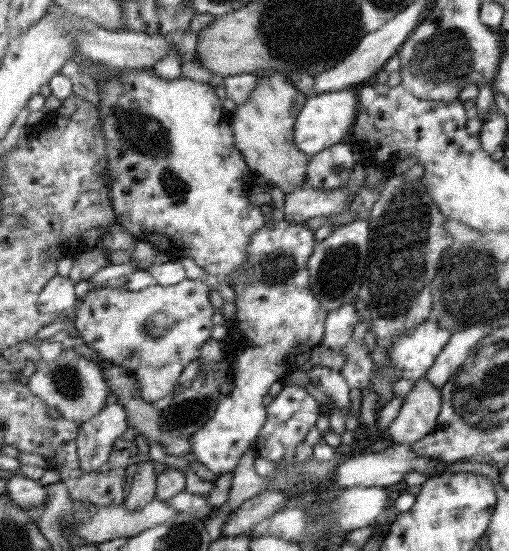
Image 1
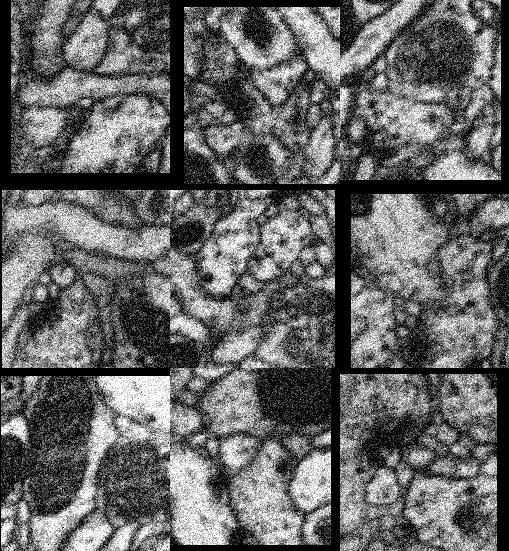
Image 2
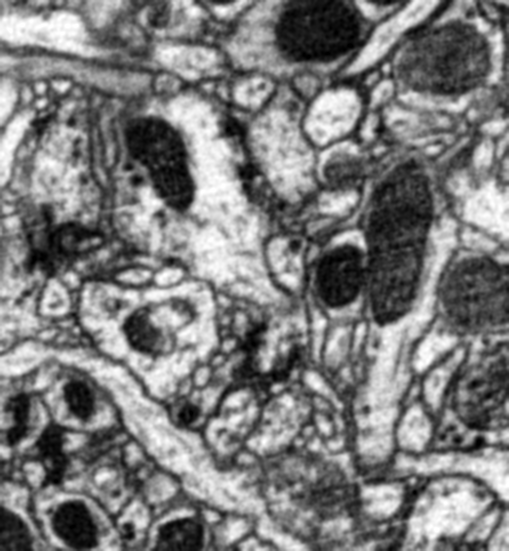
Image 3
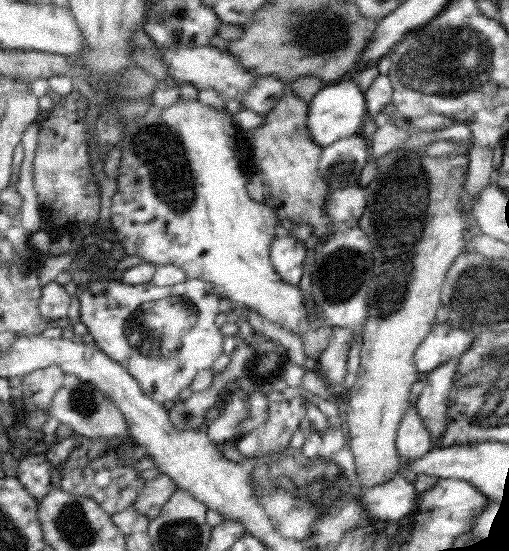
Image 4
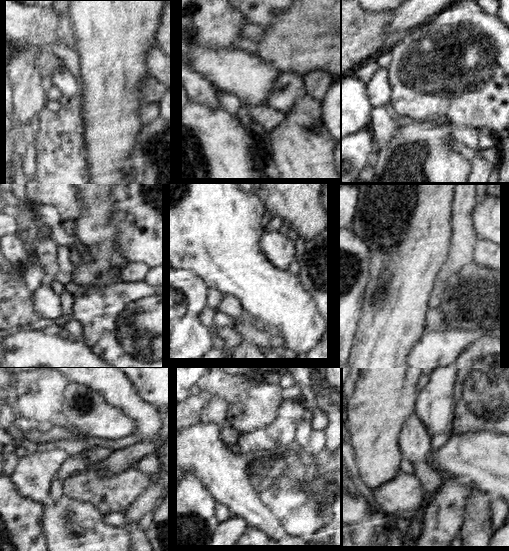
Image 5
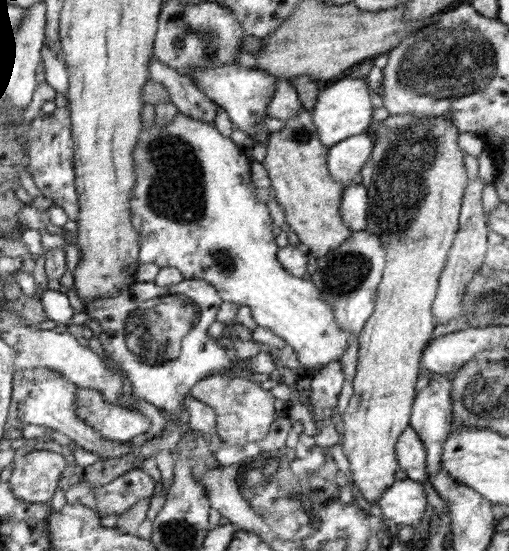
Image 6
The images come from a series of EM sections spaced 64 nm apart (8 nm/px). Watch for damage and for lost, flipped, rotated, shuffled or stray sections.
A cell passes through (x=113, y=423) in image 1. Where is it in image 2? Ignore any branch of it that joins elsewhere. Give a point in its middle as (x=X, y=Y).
(x=279, y=84)

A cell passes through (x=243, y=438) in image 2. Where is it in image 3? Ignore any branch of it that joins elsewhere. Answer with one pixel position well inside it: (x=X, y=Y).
(x=252, y=92)

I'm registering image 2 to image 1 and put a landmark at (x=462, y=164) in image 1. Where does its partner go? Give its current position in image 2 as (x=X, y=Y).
(x=453, y=160)

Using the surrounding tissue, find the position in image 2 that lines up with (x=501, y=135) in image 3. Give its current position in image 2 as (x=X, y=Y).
(x=492, y=131)

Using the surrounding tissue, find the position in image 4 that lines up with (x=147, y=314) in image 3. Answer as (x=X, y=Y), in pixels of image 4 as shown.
(x=147, y=314)

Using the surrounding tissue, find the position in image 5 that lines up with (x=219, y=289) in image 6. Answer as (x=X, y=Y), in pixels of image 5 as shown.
(x=206, y=279)

